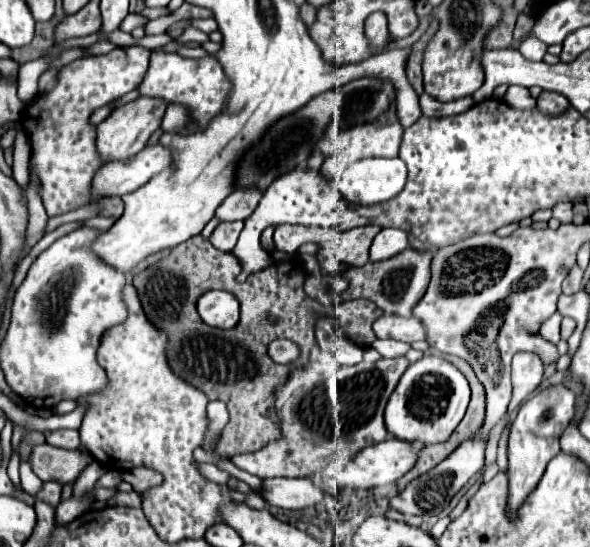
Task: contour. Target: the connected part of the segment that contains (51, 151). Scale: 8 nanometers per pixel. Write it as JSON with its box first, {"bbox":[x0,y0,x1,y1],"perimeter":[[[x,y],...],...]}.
{"bbox":[20,46,150,216],"perimeter":[[[128,46],[128,48],[116,48],[106,56],[74,60],[72,64],[60,68],[60,72],[56,76],[56,86],[50,92],[36,96],[28,106],[24,106],[20,124],[30,140],[30,174],[38,176],[38,194],[44,202],[48,216],[58,216],[58,214],[70,212],[88,202],[90,180],[92,180],[94,172],[104,164],[96,150],[96,126],[90,124],[90,114],[96,108],[138,88],[148,70],[148,56],[150,56],[150,50],[146,50],[142,46]]]}

